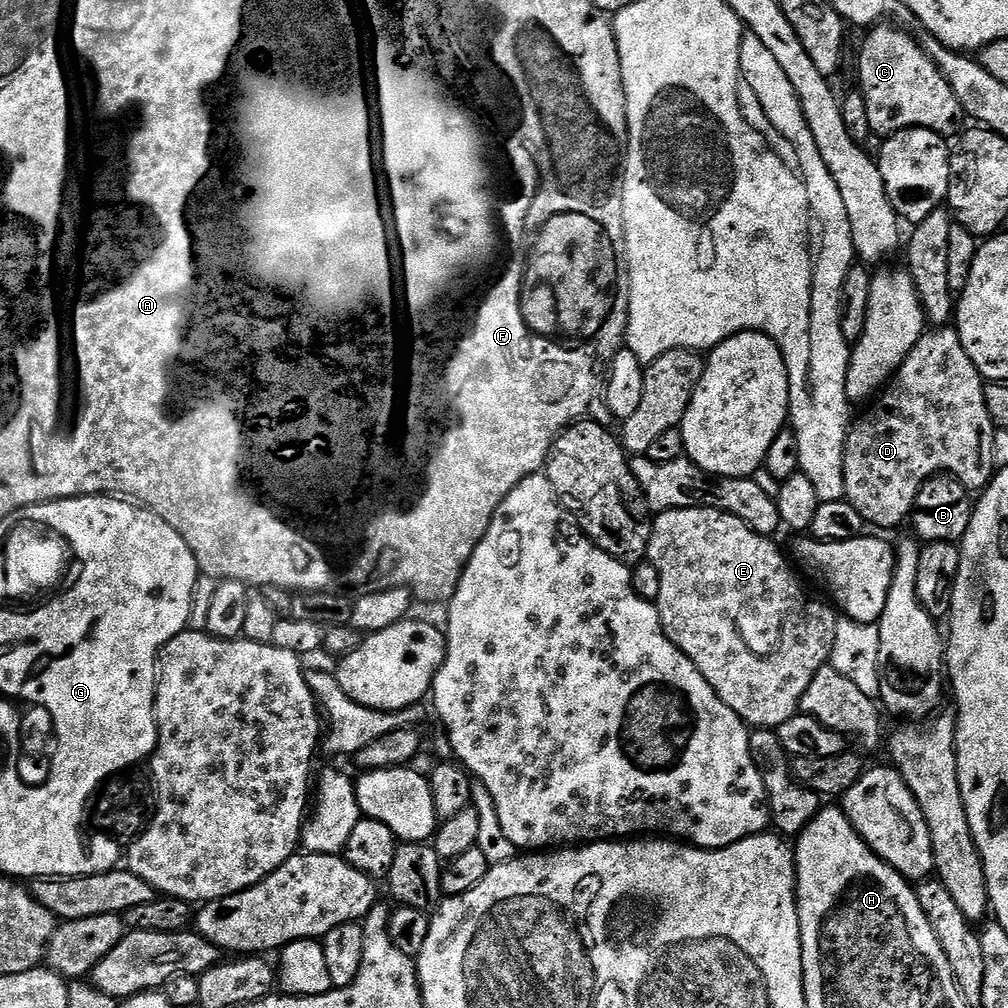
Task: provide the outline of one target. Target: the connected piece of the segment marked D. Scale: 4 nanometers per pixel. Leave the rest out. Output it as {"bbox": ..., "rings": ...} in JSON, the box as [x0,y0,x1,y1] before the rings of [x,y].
{"bbox":[844,326,997,530],"rings":[[[940,326],[937,327],[935,330],[928,330],[925,331],[924,335],[920,337],[918,343],[912,347],[910,350],[910,354],[907,358],[901,362],[900,367],[896,369],[893,377],[891,380],[888,381],[886,387],[875,397],[874,403],[871,405],[873,406],[872,409],[869,410],[868,413],[865,414],[864,417],[861,418],[860,421],[853,423],[848,430],[848,437],[846,438],[846,442],[844,443],[844,494],[849,504],[852,504],[858,510],[858,514],[862,514],[862,518],[864,519],[865,525],[871,526],[872,524],[874,527],[873,529],[876,530],[884,530],[880,528],[896,528],[899,526],[900,523],[907,521],[909,517],[911,517],[912,510],[916,506],[916,499],[918,498],[918,490],[922,490],[922,486],[931,476],[939,476],[941,474],[947,474],[949,476],[954,477],[958,482],[962,482],[962,486],[966,486],[969,490],[969,493],[976,494],[979,493],[981,490],[988,487],[990,481],[992,481],[992,477],[994,475],[994,469],[996,468],[996,464],[994,462],[993,457],[993,447],[994,447],[994,436],[997,430],[995,424],[992,423],[992,419],[990,418],[990,410],[986,410],[986,398],[984,397],[984,386],[985,386],[985,379],[981,376],[980,371],[974,366],[974,362],[970,362],[970,354],[966,354],[966,346],[962,346],[962,338],[956,333],[955,327],[952,326]]]}

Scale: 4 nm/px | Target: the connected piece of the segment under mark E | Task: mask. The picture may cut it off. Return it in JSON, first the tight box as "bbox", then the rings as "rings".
{"bbox":[646,506,838,730],"rings":[[[715,506],[672,508],[668,512],[659,513],[653,519],[652,533],[646,553],[647,563],[652,564],[654,570],[658,570],[658,598],[654,603],[660,615],[664,633],[668,635],[670,642],[674,642],[678,646],[678,650],[682,650],[682,654],[686,654],[690,658],[690,662],[694,662],[694,666],[698,666],[702,678],[706,678],[706,682],[710,682],[710,686],[716,691],[718,698],[722,698],[722,702],[726,702],[726,706],[730,706],[730,710],[734,710],[734,714],[738,714],[740,719],[753,729],[770,728],[775,730],[782,722],[797,715],[802,694],[806,694],[806,686],[810,686],[810,678],[814,678],[814,674],[818,674],[818,670],[831,661],[834,638],[838,634],[838,628],[836,628],[837,609],[828,602],[818,605],[817,608],[808,608],[808,600],[804,597],[804,588],[800,585],[799,578],[792,573],[791,566],[788,565],[789,557],[787,555],[784,557],[776,549],[776,542],[775,539],[760,536],[749,524]]]}

